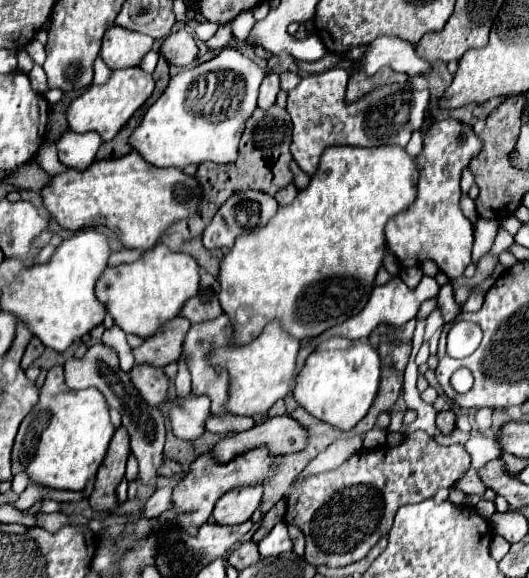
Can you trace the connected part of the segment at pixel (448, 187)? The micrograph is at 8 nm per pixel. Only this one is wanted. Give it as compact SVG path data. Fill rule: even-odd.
M443 119L433 123L425 133L423 151L417 155L417 167L421 175L417 185L417 199L407 211L393 217L385 227L387 247L397 257L401 267L411 267L431 259L449 279L463 275L465 267L471 263L473 225L459 207L459 181L461 173L469 167L471 159L481 153L481 149L481 137L475 135L471 125L463 125L457 119Z

